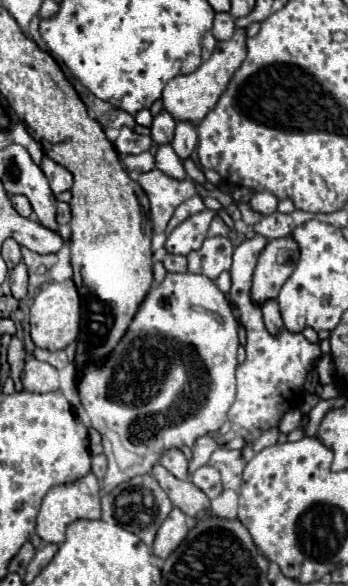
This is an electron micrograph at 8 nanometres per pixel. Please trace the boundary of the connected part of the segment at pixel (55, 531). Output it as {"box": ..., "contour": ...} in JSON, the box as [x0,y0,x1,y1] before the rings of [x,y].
{"box":[36,473,100,543],"contour":[[[88,473],[72,483],[52,487],[42,499],[42,507],[36,521],[36,533],[46,543],[62,543],[66,525],[76,519],[100,519],[100,481]]]}

